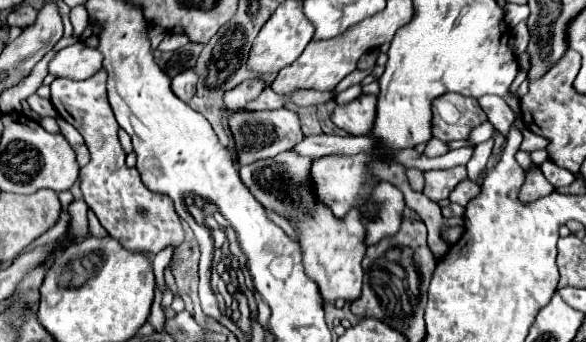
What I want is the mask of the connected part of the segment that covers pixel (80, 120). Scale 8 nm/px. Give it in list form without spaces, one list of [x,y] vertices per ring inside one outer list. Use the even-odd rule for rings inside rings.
[[[95,73],[85,81],[69,81],[69,79],[55,79],[51,83],[51,99],[57,109],[57,115],[71,123],[85,139],[89,149],[89,163],[81,167],[79,183],[85,203],[93,209],[99,223],[107,229],[107,233],[123,243],[129,251],[149,251],[157,253],[165,245],[177,247],[183,241],[183,229],[179,225],[179,217],[173,209],[173,201],[163,193],[153,193],[141,181],[139,171],[125,165],[125,151],[119,145],[117,137],[117,121],[113,117],[111,105],[107,101],[105,91],[107,73]],[[137,209],[145,209],[145,213],[137,213]]]

